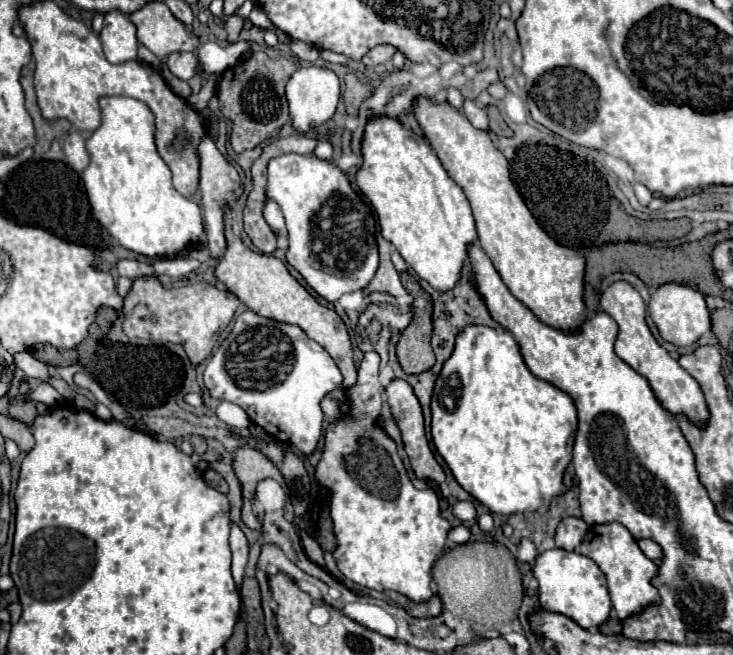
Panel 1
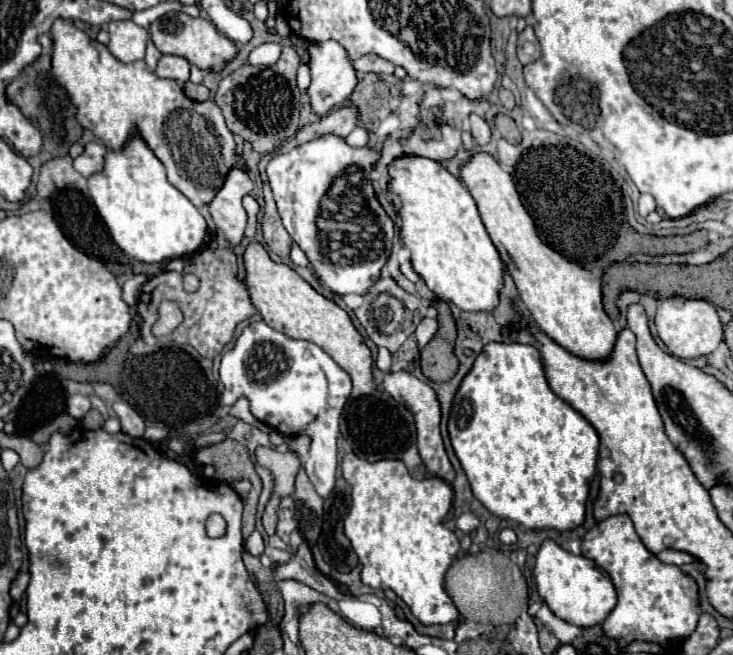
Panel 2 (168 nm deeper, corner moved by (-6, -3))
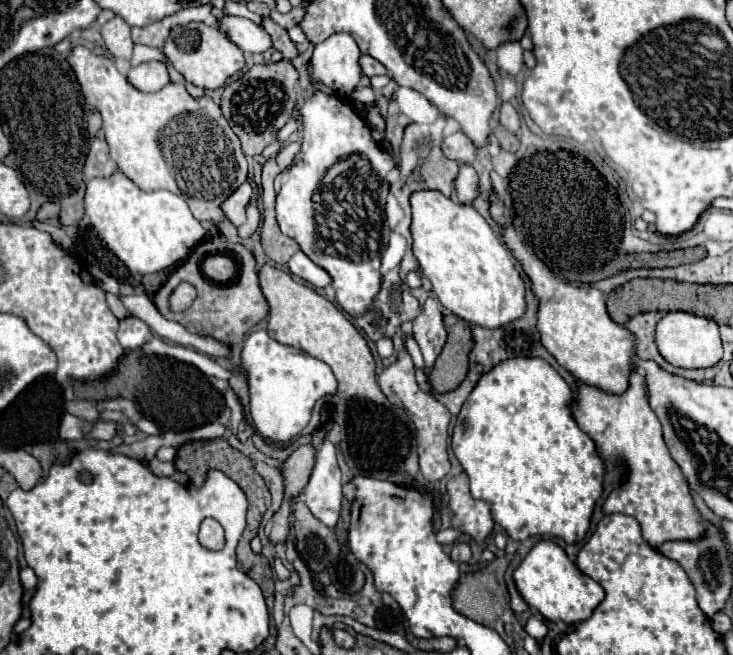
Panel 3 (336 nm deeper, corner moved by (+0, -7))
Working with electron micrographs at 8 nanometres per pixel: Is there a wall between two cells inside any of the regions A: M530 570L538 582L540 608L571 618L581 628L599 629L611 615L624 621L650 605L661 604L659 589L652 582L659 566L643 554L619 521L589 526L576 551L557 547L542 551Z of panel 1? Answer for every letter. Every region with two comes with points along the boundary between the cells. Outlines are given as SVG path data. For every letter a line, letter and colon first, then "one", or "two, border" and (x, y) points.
A: two, border (574, 551), (589, 557), (605, 575), (606, 587), (611, 601), (611, 612), (613, 614)

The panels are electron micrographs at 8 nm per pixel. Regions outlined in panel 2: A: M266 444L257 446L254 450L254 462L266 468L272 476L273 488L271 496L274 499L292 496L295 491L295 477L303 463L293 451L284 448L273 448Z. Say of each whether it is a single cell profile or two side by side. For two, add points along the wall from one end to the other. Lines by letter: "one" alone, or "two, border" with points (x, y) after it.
A: one

